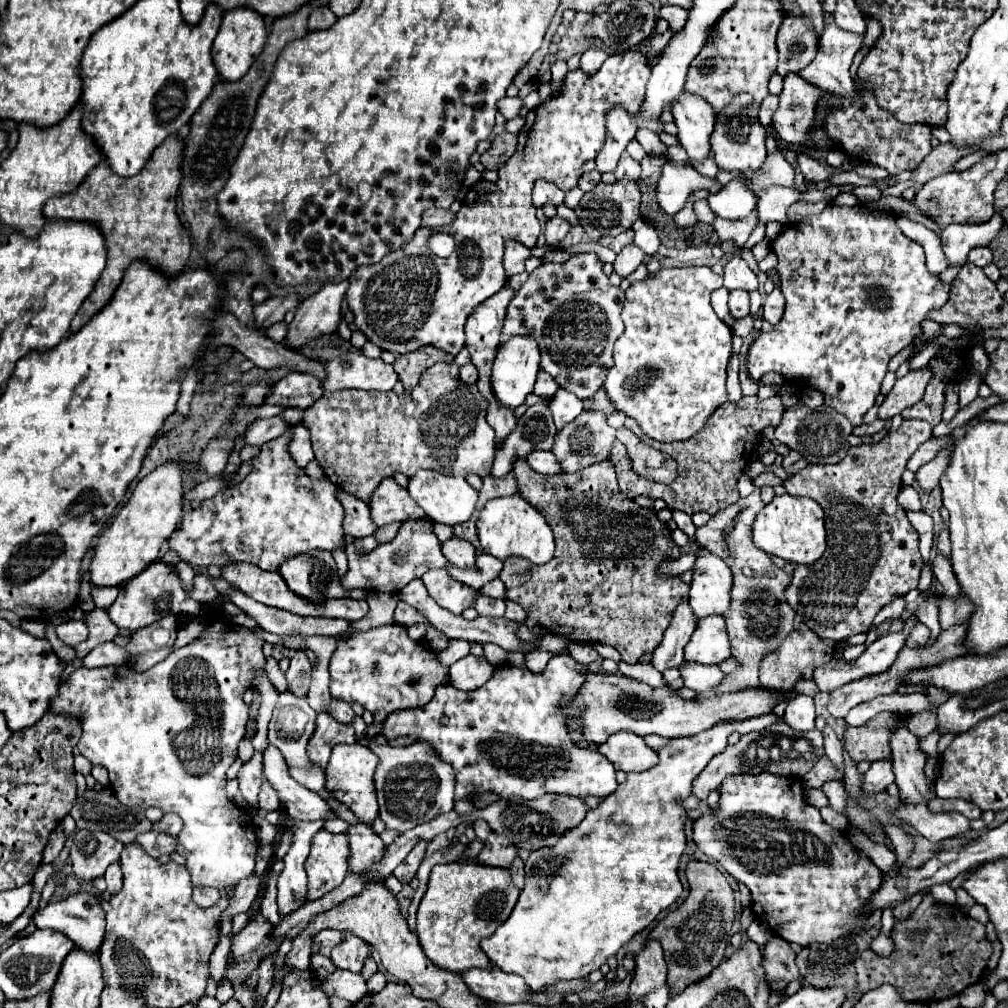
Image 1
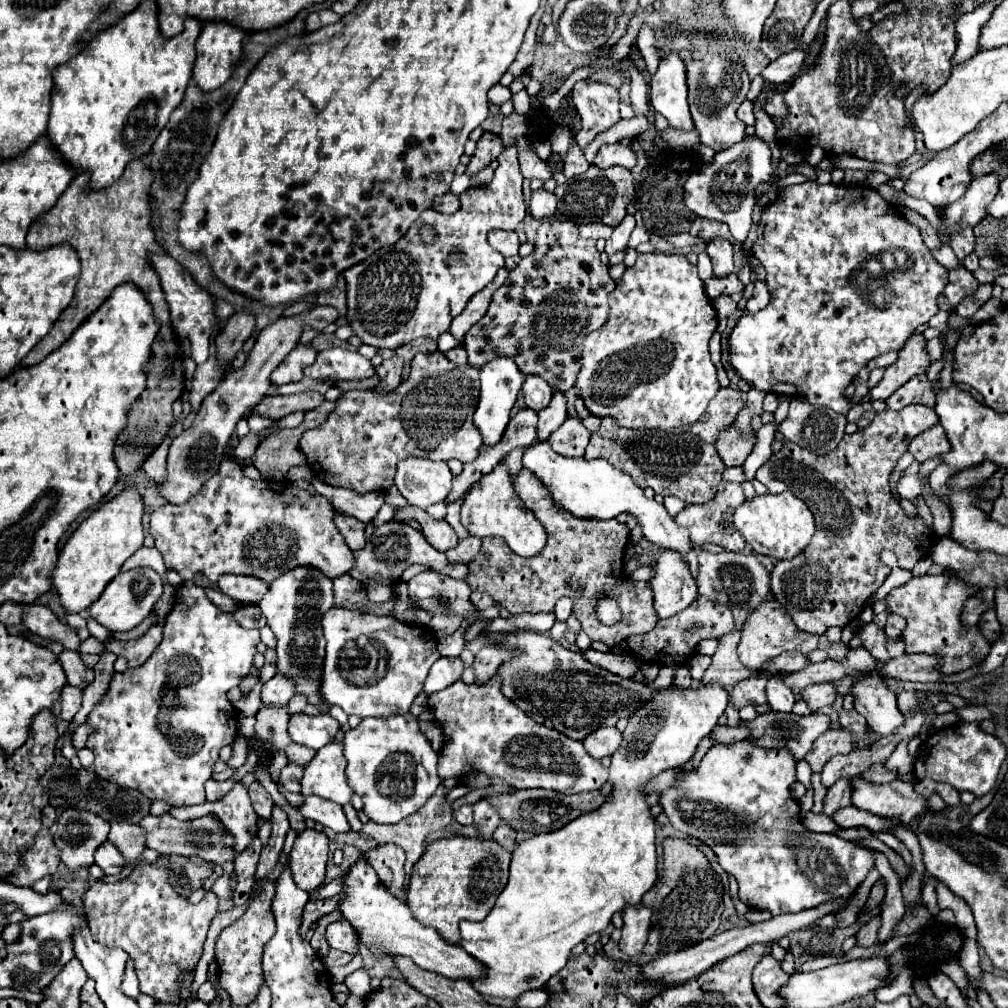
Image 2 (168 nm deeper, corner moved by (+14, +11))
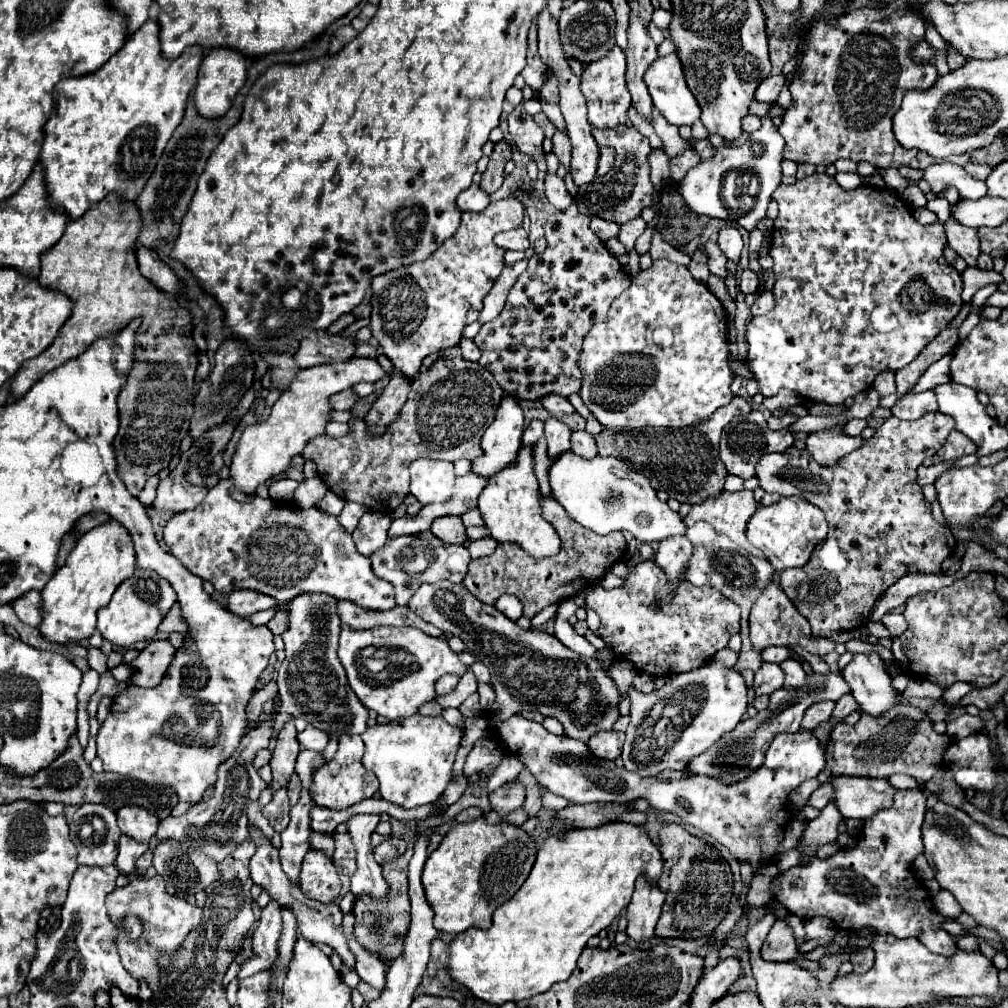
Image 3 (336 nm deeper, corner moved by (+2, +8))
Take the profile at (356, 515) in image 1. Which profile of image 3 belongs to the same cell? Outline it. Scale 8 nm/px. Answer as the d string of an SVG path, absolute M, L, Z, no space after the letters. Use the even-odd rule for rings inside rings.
M366 512L356 530L352 532L354 544L360 554L370 556L378 548L384 546L388 538L388 528L390 528L390 516L384 512Z

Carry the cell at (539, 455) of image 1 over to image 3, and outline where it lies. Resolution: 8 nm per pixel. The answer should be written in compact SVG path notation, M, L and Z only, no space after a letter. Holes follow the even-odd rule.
M564 452L560 458L552 460L548 470L548 480L552 488L552 496L562 504L568 516L590 528L596 534L610 534L610 532L632 532L640 542L660 542L668 536L684 536L686 524L682 516L668 508L666 502L658 500L656 490L652 490L646 476L630 470L618 458L600 458L586 460L572 452Z

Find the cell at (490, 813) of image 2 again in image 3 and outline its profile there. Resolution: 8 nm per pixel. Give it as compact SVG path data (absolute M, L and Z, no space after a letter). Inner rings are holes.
M514 784L510 788L498 788L490 794L490 806L500 816L506 816L512 810L520 808L522 802L524 802L524 786L522 784Z

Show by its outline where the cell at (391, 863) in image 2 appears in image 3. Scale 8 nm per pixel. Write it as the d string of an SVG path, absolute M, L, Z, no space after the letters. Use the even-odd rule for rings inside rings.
M406 850L398 858L382 864L382 872L390 884L390 896L386 902L386 910L374 910L374 902L368 896L360 896L358 902L354 904L356 940L360 940L360 944L364 948L368 948L372 954L376 954L378 958L386 956L388 960L394 960L402 954L402 944L394 942L394 938L404 936L404 932L410 924L410 898L408 898L408 860L410 858L412 858L412 850ZM362 900L368 900L368 902L362 902Z

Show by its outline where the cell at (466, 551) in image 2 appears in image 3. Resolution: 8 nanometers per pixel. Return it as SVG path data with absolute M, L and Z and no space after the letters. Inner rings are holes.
M484 536L480 540L474 540L468 544L468 550L470 550L470 556L472 558L482 558L482 556L488 556L496 550L496 540L492 540L490 536Z

